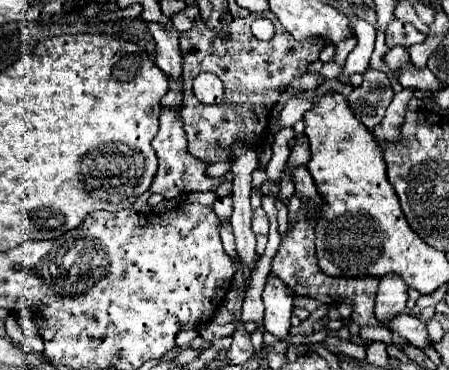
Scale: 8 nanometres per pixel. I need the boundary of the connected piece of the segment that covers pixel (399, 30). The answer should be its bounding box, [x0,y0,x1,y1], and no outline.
[385,20,424,46]

